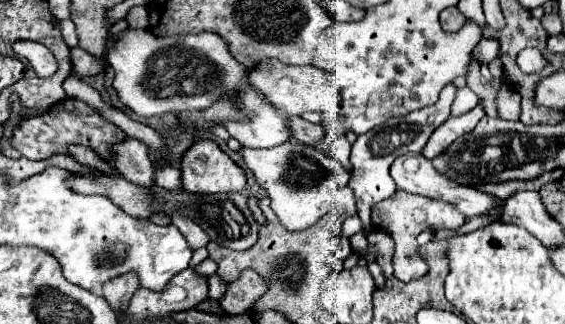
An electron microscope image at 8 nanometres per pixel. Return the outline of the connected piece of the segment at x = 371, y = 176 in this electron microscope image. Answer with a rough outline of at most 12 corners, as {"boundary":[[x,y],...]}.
{"boundary":[[457,87],[431,107],[359,135],[349,189],[371,229],[371,207],[397,187],[391,163],[425,147],[449,117]]}

